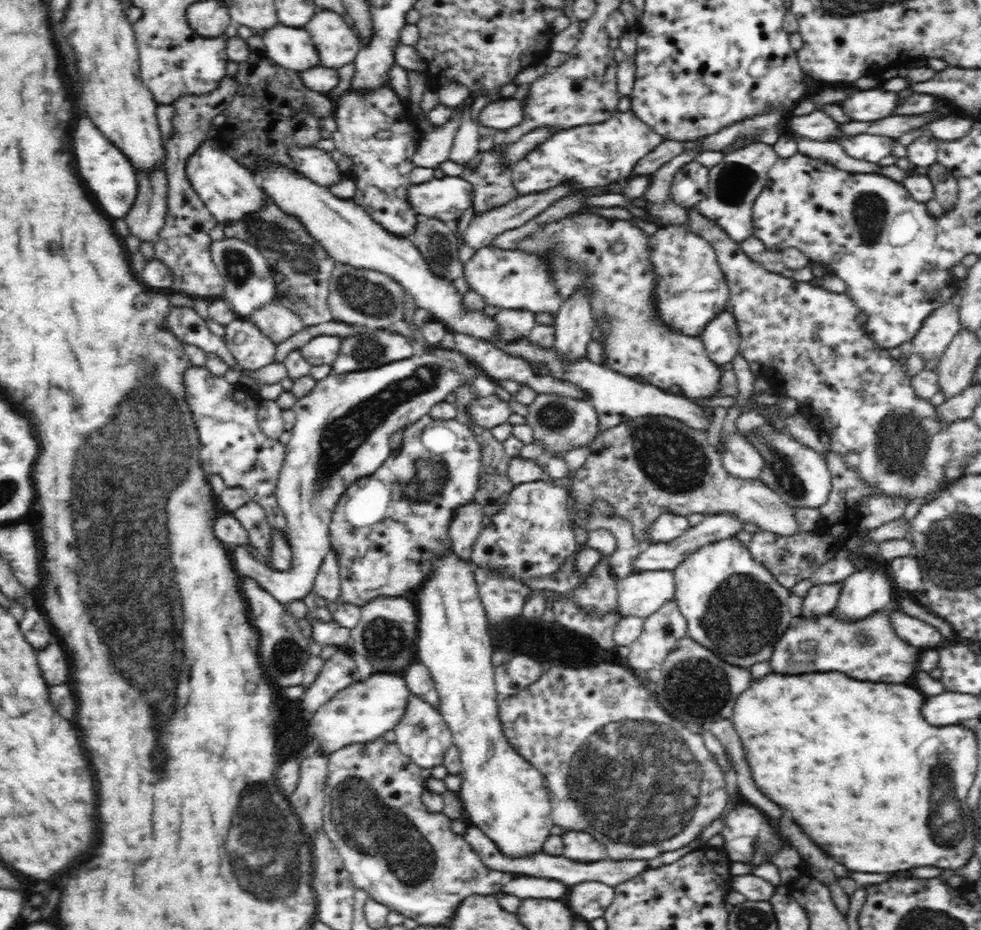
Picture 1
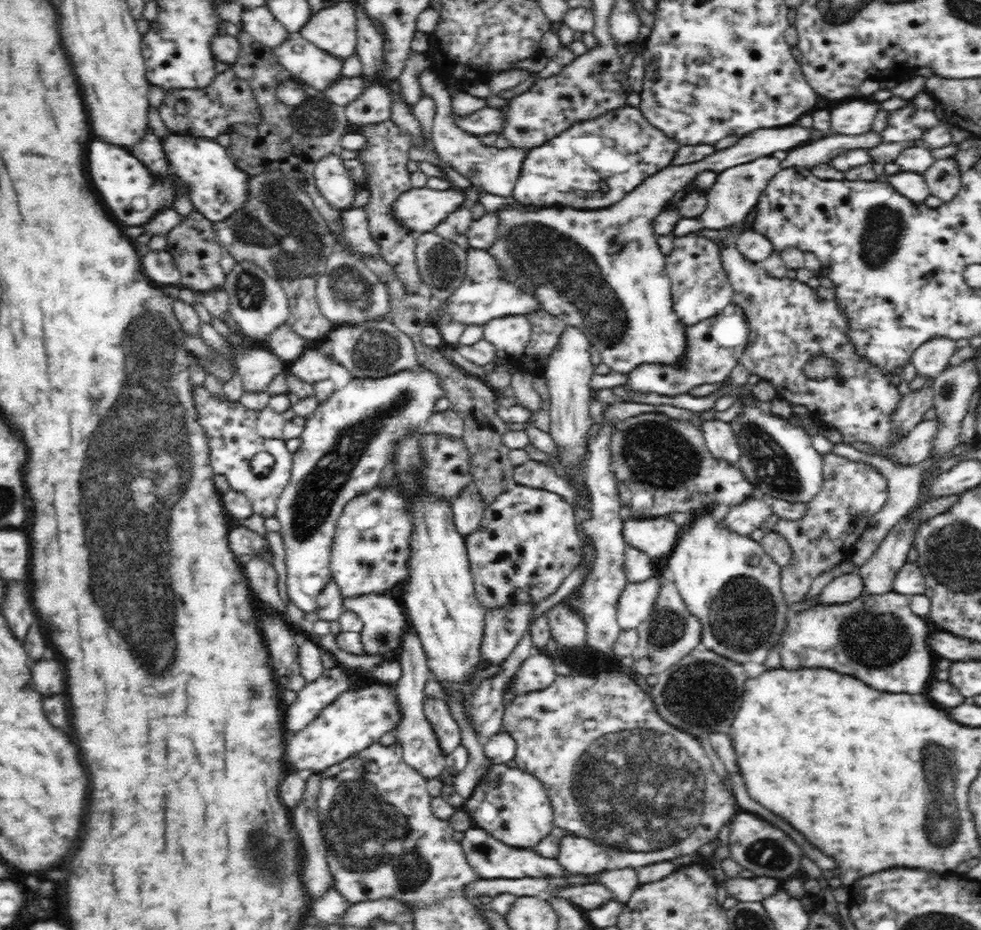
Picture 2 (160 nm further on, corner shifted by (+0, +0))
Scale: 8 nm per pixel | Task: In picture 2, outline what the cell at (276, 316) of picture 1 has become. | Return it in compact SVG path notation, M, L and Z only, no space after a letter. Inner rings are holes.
M284 323L271 334L267 346L288 368L303 355L309 341L298 335L289 323Z

